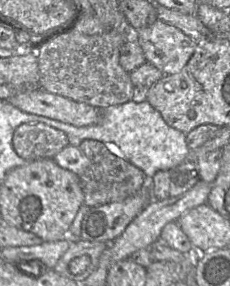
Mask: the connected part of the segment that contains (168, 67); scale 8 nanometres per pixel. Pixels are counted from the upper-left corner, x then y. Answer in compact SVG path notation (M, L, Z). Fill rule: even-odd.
M157 19L152 25L134 31L147 62L164 75L180 72L197 47L191 37L176 26Z

